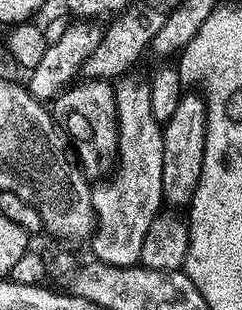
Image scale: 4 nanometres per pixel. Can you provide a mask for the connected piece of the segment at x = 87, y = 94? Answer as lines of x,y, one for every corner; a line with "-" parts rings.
79,80
66,87
54,99
53,110
58,125
73,143
79,165
88,175
94,176
102,166
110,167
116,161
119,153
119,113
115,107
115,86
110,81
84,81

